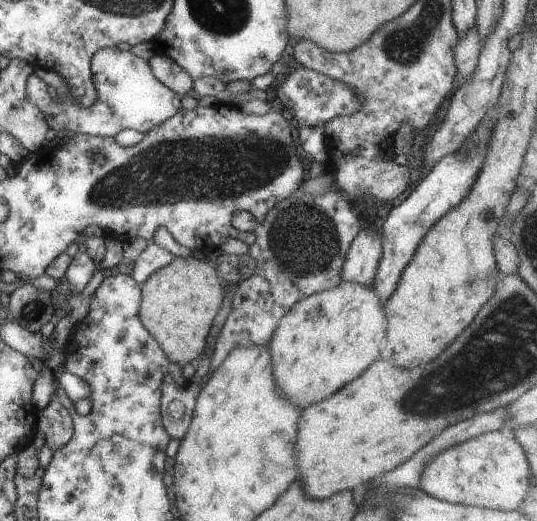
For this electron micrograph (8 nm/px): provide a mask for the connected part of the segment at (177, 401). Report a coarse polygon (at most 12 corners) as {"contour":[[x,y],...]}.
{"contour":[[212,354],[199,356],[185,386],[164,382],[162,425],[181,440],[190,426],[200,380]]}

